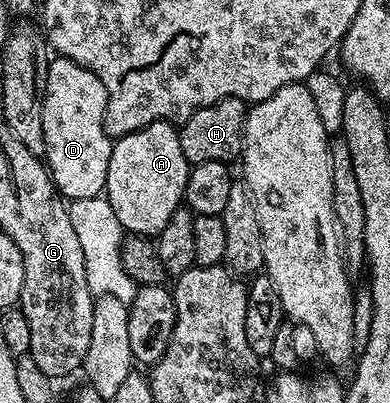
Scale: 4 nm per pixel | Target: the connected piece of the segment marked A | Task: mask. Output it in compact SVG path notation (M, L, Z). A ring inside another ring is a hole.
M163 121L113 140L104 198L112 205L123 232L156 237L168 225L168 217L183 206L192 164L180 149L178 133L175 124Z

